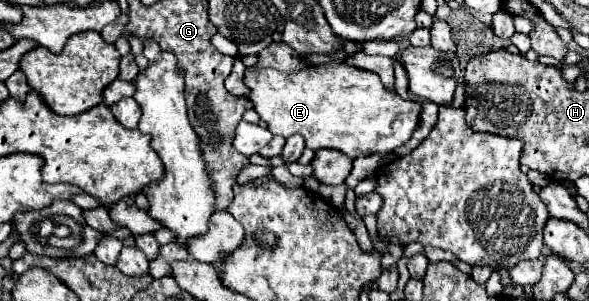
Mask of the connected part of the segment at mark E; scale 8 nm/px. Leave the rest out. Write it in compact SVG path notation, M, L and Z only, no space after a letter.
M329 62L319 66L309 66L299 72L279 72L275 68L245 68L243 82L249 88L247 98L253 102L253 110L267 122L271 134L275 136L291 136L301 134L305 138L305 146L311 150L333 148L349 158L359 158L367 154L389 154L401 144L405 144L417 128L421 104L403 100L401 96L393 96L383 88L381 78L375 72L367 72L345 62Z

